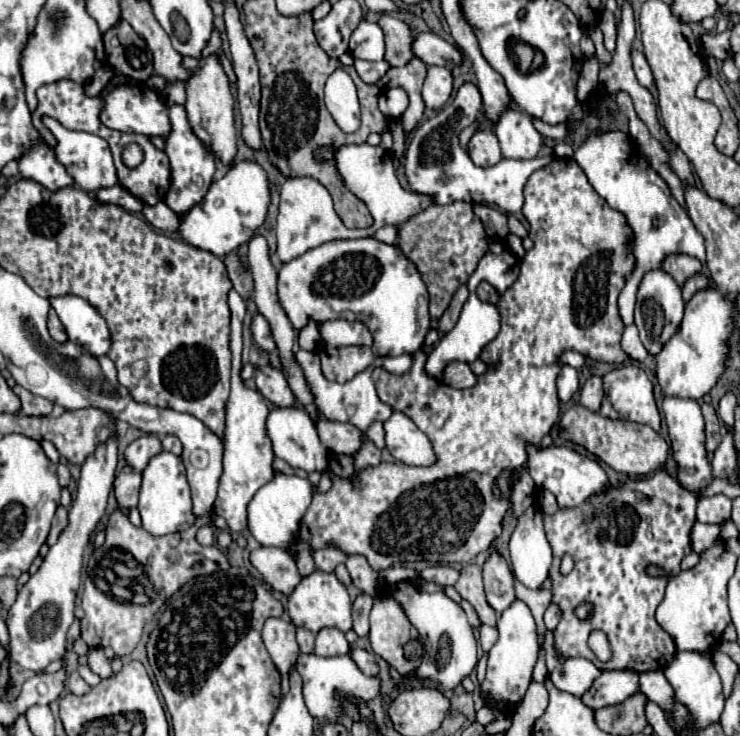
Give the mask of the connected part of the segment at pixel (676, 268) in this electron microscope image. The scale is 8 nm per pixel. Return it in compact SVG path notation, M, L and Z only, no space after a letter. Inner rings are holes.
M671 253L663 261L663 269L671 273L679 285L683 285L683 281L687 281L687 277L691 277L691 273L697 273L701 267L703 265L699 263L697 257L685 253Z

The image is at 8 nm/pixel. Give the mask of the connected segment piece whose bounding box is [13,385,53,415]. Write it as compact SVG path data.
M15 385L13 391L21 399L21 415L49 415L53 411L53 403L29 393L21 385Z

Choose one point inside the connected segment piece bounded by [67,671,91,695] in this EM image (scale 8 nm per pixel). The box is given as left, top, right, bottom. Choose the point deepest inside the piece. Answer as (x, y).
(76, 685)

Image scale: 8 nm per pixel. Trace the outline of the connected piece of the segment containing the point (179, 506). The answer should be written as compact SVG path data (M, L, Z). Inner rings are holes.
M161 451L155 455L143 471L143 485L139 495L139 513L143 519L143 529L151 535L169 535L183 529L189 529L195 523L191 487L187 481L185 463L179 455L171 451Z

